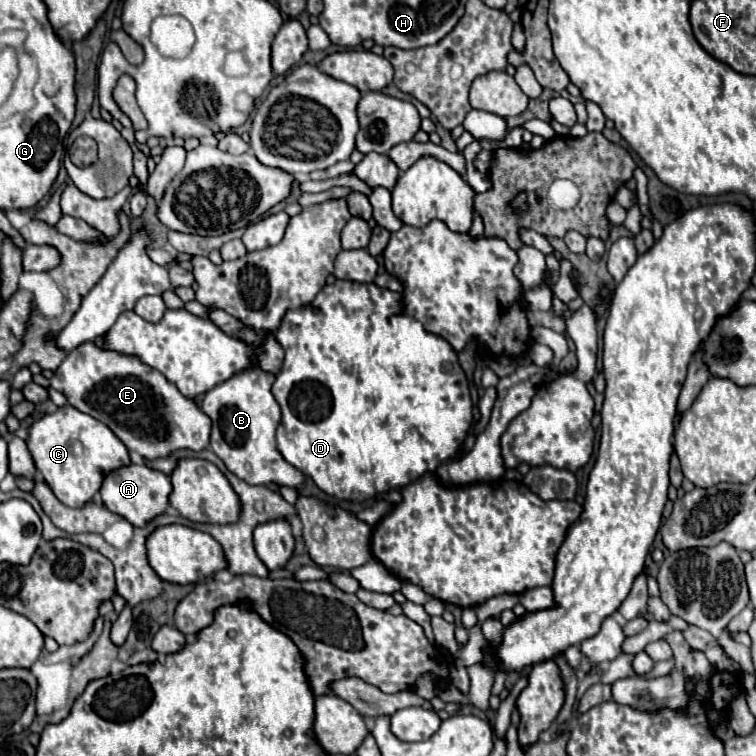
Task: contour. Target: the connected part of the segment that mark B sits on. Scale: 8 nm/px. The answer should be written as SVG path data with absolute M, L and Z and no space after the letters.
M249 366L233 374L229 380L211 388L201 402L201 410L211 418L211 450L225 462L227 470L249 484L285 484L291 488L303 486L303 474L291 466L277 450L275 430L281 422L281 408L271 394L275 376Z

